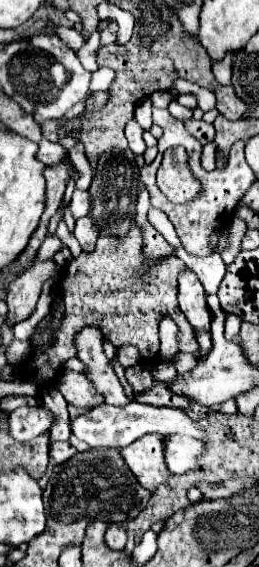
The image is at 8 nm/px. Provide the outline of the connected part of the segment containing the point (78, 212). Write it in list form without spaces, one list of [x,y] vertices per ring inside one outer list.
[[[74,189],[72,193],[72,201],[70,201],[70,211],[76,219],[88,215],[88,209],[92,207],[92,201],[88,197],[88,191],[82,191],[82,189]]]

